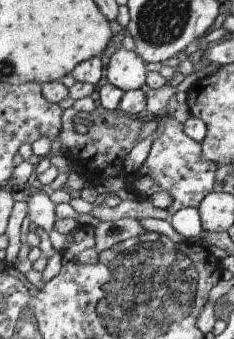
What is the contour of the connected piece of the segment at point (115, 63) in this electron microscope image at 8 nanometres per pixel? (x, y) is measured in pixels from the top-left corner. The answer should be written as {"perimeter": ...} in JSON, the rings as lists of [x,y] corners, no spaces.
{"perimeter":[[[121,48],[109,59],[107,79],[124,92],[138,90],[146,83],[146,61],[135,51]]]}

